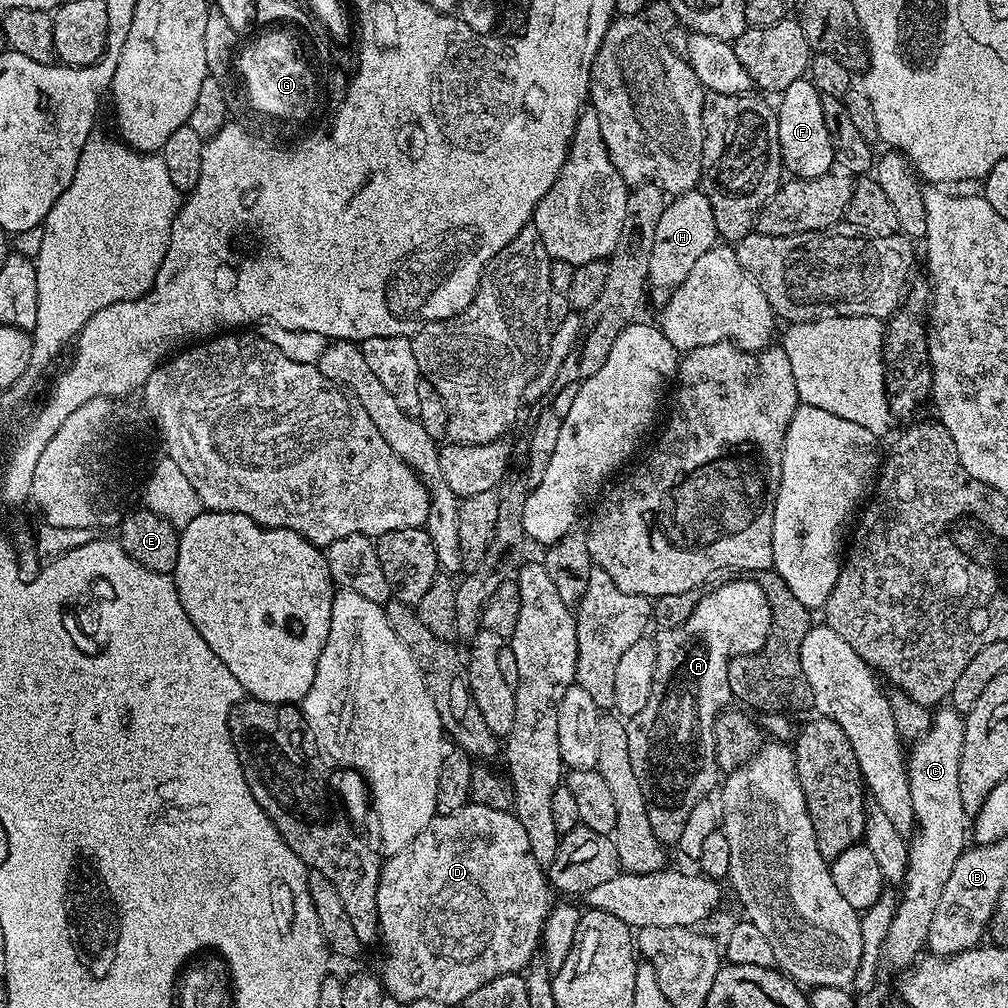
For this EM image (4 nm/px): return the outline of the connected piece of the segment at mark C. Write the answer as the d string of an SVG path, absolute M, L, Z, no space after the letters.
M951 706L941 707L937 712L940 713L931 717L927 732L913 743L917 744L910 748L907 759L910 798L914 802L918 831L911 837L908 846L908 869L882 955L885 961L889 960L899 970L907 969L925 951L930 934L930 918L934 918L938 898L942 898L942 886L946 886L946 878L950 878L954 862L958 862L966 847L966 817L962 794L958 794L964 716Z

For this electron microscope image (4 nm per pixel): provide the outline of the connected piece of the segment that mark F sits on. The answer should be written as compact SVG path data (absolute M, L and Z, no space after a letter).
M811 79L790 82L786 90L779 93L776 121L778 122L778 146L780 158L785 169L793 177L809 180L829 175L833 171L832 147L830 134L826 134L826 118L822 118L820 91L813 86Z

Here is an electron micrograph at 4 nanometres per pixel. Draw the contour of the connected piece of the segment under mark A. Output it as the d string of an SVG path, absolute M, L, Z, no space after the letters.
M736 579L740 580L728 580L718 585L713 592L705 591L705 596L693 603L686 622L659 629L660 633L654 636L656 661L650 698L646 706L638 710L638 714L626 720L626 739L630 746L634 775L646 794L646 810L650 814L650 826L654 826L654 838L658 838L665 846L679 845L682 826L686 826L690 810L705 803L711 797L708 795L717 791L722 773L714 754L714 722L729 707L728 700L733 699L728 677L730 662L739 656L761 652L772 629L770 602L759 579Z

